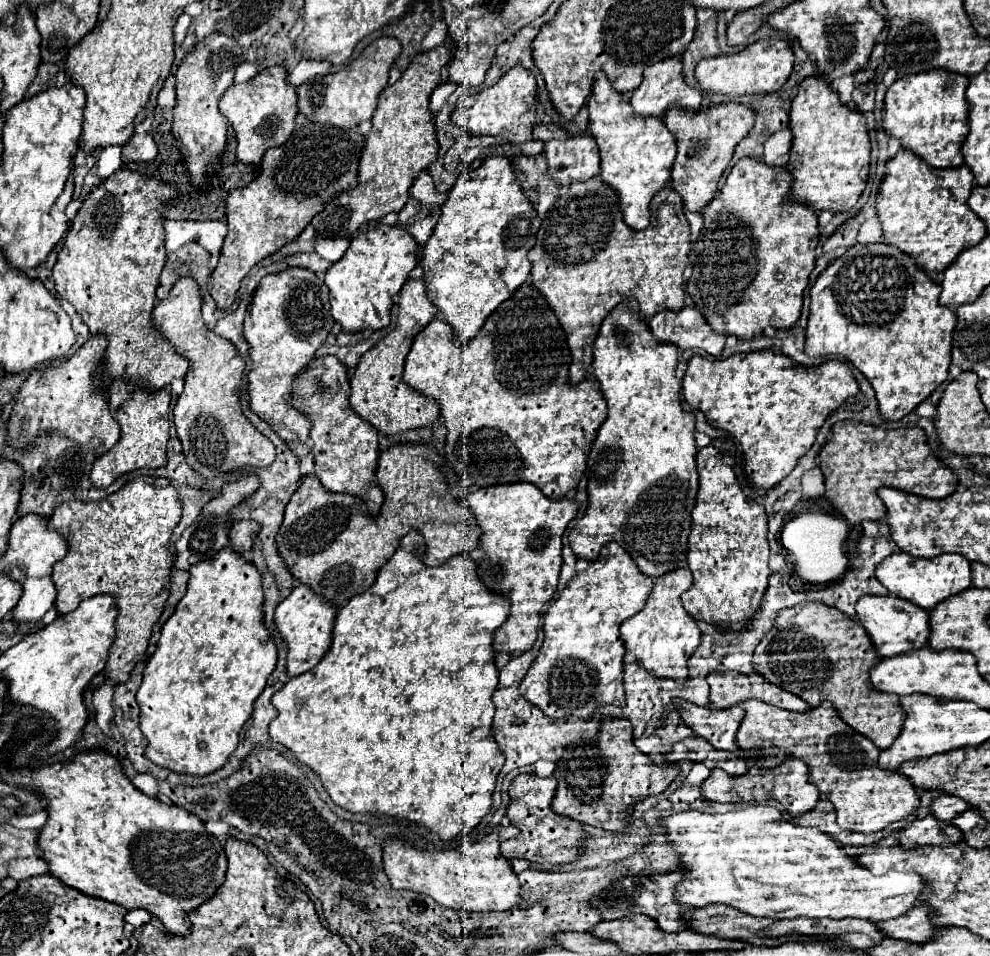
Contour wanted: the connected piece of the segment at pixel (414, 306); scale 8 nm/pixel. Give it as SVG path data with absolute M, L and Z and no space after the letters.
M421 279L407 281L399 291L399 319L395 329L381 339L371 351L367 351L353 373L351 381L351 409L365 421L369 421L379 433L393 437L411 429L431 427L439 419L439 405L429 397L413 391L403 383L403 363L409 353L409 347L417 333L433 321L437 307L427 299L425 285Z

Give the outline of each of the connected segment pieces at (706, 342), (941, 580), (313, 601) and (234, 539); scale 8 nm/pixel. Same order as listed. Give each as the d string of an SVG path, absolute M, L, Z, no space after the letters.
M691 305L679 313L661 311L649 320L651 333L665 343L677 345L679 349L701 349L713 357L719 357L725 345L725 335L711 331L703 315Z
M893 553L877 567L875 577L889 589L889 593L929 611L947 597L971 587L971 563L957 553L945 553L933 559L913 557L909 553Z
M307 585L293 587L291 595L281 601L275 609L275 627L281 635L281 639L287 645L287 675L297 677L309 669L313 669L319 659L327 653L331 645L331 629L335 621L337 609L323 601L321 597L313 595L313 591Z
M239 521L233 523L229 529L229 545L233 547L235 553L245 553L251 549L253 543L253 533L257 533L259 527L255 521Z

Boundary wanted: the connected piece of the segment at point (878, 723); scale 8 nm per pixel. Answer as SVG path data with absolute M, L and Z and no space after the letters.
M819 601L783 609L773 629L761 639L753 653L755 673L801 697L809 707L821 705L823 699L831 701L849 727L869 737L879 749L887 749L903 727L905 711L897 695L879 693L871 685L869 671L877 663L879 657L867 631L843 611Z

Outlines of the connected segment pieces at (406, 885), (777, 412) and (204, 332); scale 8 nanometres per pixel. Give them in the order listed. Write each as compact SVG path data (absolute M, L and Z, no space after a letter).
M493 833L485 837L481 843L473 843L465 853L455 853L455 849L449 851L419 851L413 847L403 845L401 839L391 839L383 845L383 867L387 877L391 879L393 889L409 889L415 893L425 893L443 907L461 909L461 911L507 911L519 905L521 901L521 885L517 881L517 875L511 869L509 859L505 859L499 851L499 833Z
M755 351L727 359L693 355L687 365L683 377L685 401L703 411L711 427L731 433L741 443L745 473L755 489L775 487L789 475L815 443L817 429L827 415L859 391L849 365L839 359L829 359L819 367L801 367L775 351Z
M177 279L169 297L159 301L151 315L173 349L189 359L185 389L173 409L175 429L183 445L183 455L193 471L205 479L215 479L241 467L269 467L275 459L273 443L261 435L243 415L239 405L239 389L245 361L235 347L205 327L201 317L201 295L193 279Z

